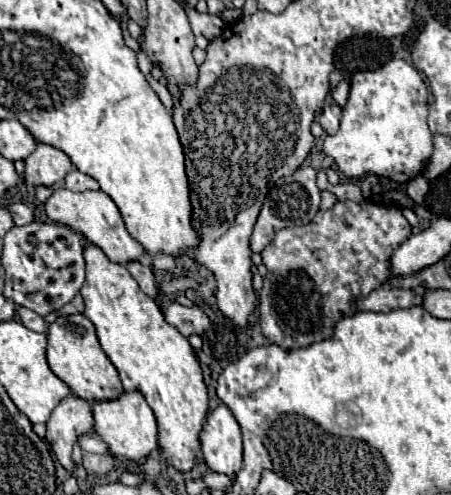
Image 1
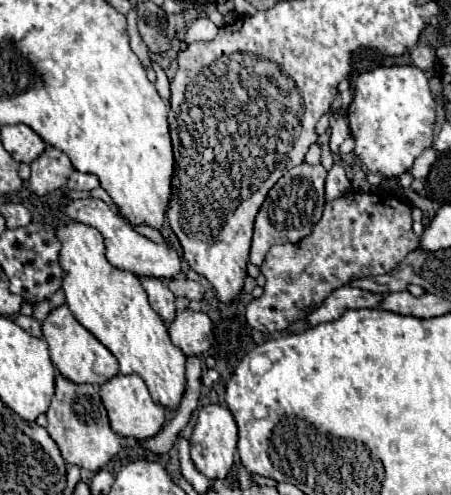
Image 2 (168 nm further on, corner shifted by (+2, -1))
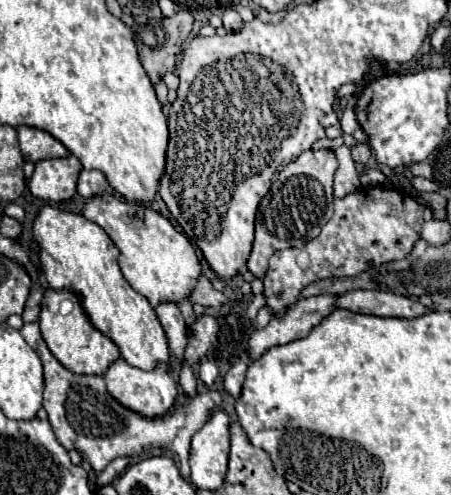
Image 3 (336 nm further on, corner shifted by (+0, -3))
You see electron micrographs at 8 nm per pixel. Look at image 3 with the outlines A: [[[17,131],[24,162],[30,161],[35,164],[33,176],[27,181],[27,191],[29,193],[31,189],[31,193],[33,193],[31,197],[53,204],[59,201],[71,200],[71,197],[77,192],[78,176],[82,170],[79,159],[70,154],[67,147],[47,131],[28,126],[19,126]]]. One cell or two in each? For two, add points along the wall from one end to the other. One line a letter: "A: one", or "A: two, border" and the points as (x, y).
A: two, border (70, 154), (61, 157), (44, 158), (34, 163)

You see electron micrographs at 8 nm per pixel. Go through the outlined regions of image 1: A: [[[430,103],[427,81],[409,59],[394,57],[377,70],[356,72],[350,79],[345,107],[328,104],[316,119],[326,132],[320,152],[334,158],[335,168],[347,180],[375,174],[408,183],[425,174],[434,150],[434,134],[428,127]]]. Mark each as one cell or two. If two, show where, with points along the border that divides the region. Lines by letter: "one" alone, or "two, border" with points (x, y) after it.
A: two, border (342, 107), (338, 130), (333, 134), (326, 135)

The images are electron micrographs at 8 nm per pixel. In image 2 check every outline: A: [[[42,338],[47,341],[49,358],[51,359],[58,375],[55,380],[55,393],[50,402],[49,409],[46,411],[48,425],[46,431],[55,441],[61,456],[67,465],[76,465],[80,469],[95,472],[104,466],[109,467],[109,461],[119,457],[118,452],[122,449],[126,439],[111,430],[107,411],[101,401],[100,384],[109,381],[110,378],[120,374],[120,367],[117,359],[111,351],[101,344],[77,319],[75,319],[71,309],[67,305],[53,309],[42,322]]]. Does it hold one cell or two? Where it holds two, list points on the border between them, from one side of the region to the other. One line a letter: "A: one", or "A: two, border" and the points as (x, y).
A: two, border (58, 374), (75, 383), (99, 384)

